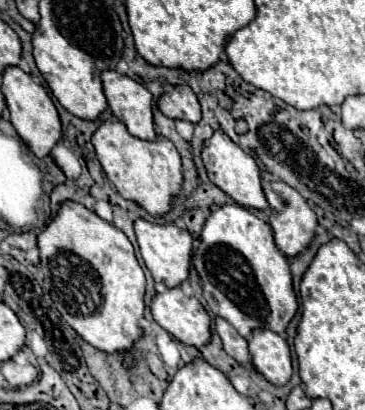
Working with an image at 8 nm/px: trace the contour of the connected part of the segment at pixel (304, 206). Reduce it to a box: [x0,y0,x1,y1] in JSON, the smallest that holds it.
[263,180,317,258]

